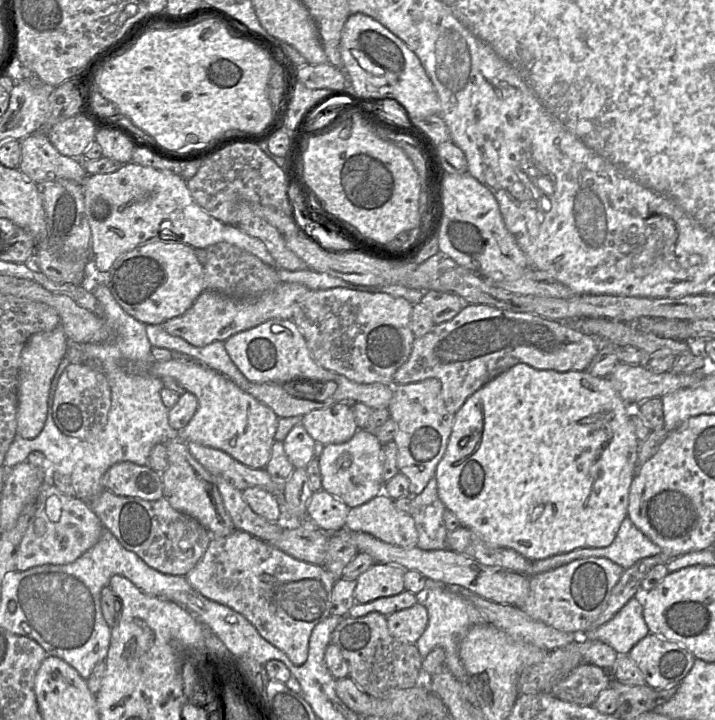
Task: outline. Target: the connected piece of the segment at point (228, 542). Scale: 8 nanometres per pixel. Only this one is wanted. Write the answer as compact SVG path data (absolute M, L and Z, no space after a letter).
M234 530L228 536L212 537L203 557L185 577L206 598L243 615L295 665L307 660L313 628L331 615L335 580L323 566L295 559L245 531Z

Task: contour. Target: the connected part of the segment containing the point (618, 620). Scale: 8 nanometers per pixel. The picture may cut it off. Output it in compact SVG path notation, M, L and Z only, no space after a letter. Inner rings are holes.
M639 595L630 599L611 620L584 633L583 637L608 644L617 654L629 654L632 647L649 633Z

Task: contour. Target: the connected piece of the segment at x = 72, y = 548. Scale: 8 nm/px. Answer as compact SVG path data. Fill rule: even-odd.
M44 484L38 492L36 510L19 545L16 570L72 563L98 542L103 529L101 520L88 502L65 495L54 484Z

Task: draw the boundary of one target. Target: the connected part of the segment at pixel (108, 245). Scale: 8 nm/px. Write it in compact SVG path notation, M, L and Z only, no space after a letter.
M133 162L113 173L87 176L83 186L85 212L91 229L92 259L99 271L109 272L121 255L153 242L184 243L201 249L226 242L280 269L261 240L205 212L192 198L186 182L180 175Z

